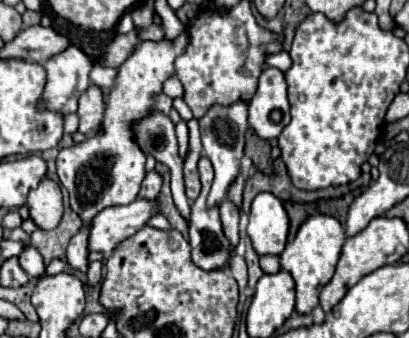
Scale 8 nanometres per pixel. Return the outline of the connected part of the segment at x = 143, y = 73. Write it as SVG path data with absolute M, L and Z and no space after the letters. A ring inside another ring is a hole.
M183 32L177 40L161 40L161 42L143 42L119 68L119 76L115 88L109 94L109 102L105 108L103 128L105 134L91 136L89 140L75 144L71 148L63 148L57 156L57 174L61 184L69 190L71 208L83 218L83 228L67 248L67 260L75 270L87 272L87 232L89 220L107 206L131 204L137 198L141 182L145 178L145 154L133 140L131 124L141 120L153 108L153 94L161 92L163 82L175 74L173 62L185 50L189 38Z

